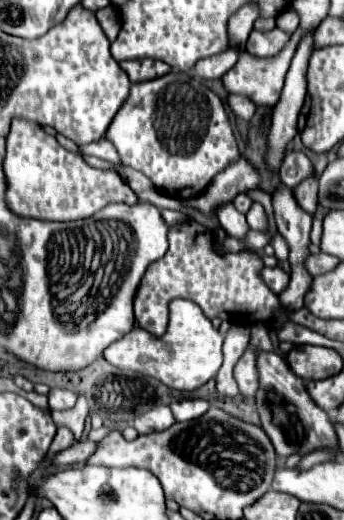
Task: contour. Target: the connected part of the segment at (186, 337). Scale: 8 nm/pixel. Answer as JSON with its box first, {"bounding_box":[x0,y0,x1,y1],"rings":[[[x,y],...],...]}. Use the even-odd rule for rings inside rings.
{"bounding_box":[103,299,225,391],"rings":[[[175,299],[169,305],[169,327],[161,339],[153,337],[143,329],[133,329],[123,339],[111,343],[103,355],[111,365],[119,369],[147,373],[149,377],[159,379],[163,385],[171,389],[193,391],[217,375],[223,363],[223,351],[221,351],[223,341],[225,337],[219,333],[219,329],[211,325],[211,321],[203,315],[203,311],[193,301]],[[165,345],[171,345],[173,355],[165,351]]]}

